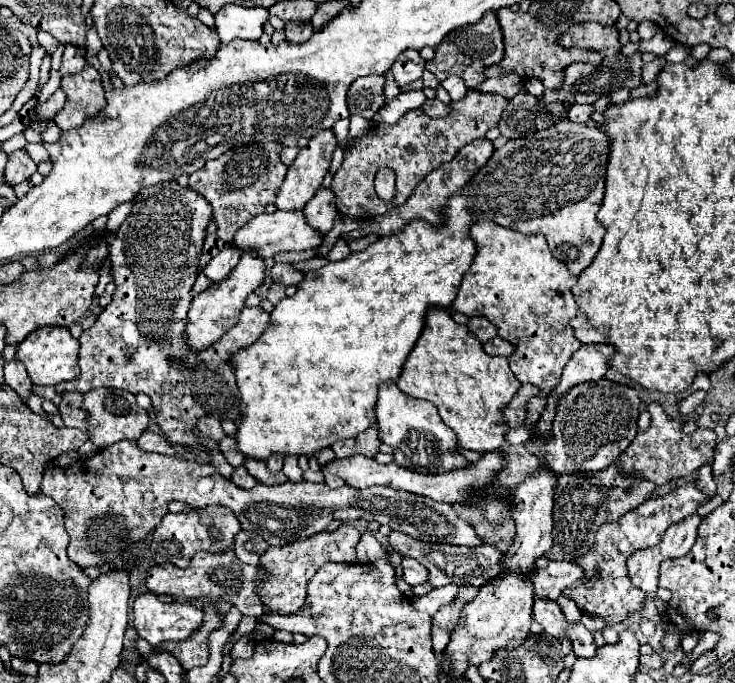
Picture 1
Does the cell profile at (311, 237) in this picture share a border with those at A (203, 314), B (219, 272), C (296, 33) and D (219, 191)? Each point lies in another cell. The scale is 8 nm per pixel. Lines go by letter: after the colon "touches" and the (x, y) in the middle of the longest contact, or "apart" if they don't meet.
A: touches (256, 251)
B: touches (238, 245)
C: apart
D: touches (250, 220)

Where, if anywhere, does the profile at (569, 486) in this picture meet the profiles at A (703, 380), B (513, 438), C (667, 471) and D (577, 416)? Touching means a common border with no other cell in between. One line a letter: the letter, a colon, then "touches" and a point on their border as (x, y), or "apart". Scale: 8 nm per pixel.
A: apart
B: apart
C: touches (635, 475)
D: touches (585, 472)

